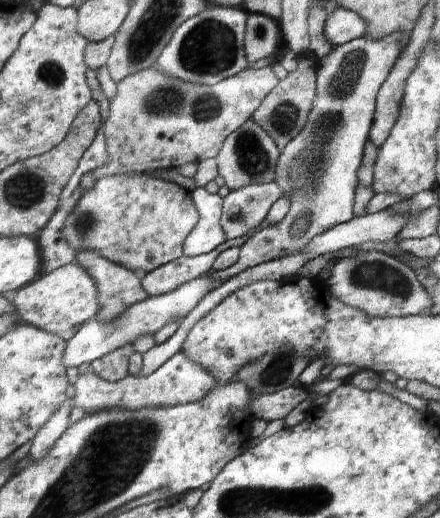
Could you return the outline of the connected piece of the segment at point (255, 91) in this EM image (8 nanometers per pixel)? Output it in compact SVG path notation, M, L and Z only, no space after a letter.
M156 65L127 76L117 84L116 96L110 100L109 115L104 122L108 162L100 170L95 170L94 176L102 178L114 174L138 174L148 170L176 168L188 163L198 165L200 161L214 158L220 152L226 136L251 118L279 82L272 65L258 69L249 66L238 75L212 86L182 82L160 72Z

